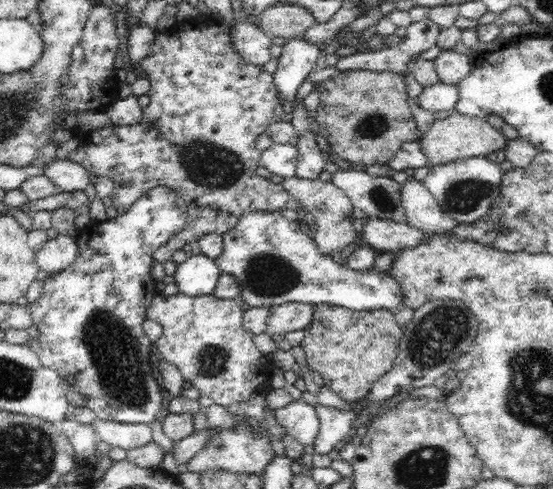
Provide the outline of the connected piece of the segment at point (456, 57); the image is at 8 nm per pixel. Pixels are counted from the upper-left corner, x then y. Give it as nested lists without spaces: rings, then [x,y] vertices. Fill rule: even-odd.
[[[445,50],[433,62],[441,84],[458,85],[471,71],[473,60],[454,50]]]

